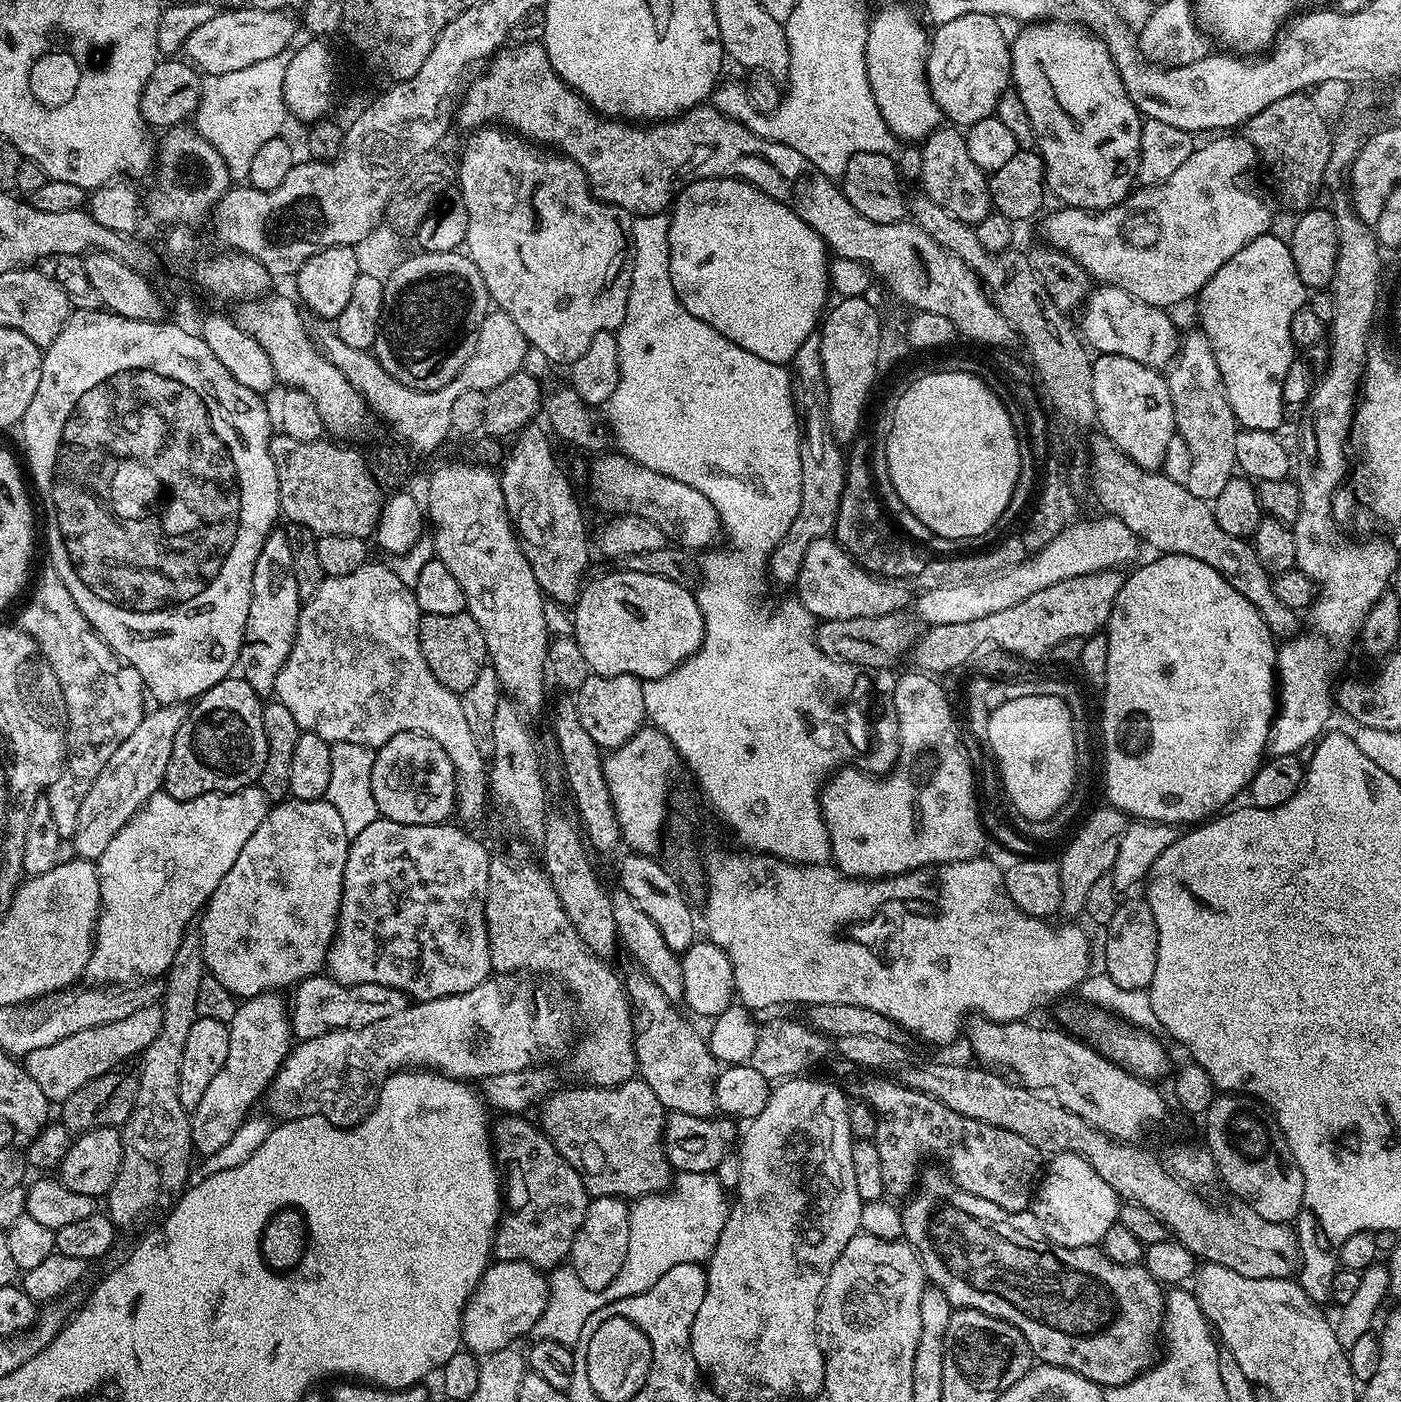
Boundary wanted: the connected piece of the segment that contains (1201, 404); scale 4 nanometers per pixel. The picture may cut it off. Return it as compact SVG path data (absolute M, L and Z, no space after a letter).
M1193 330L1180 341L1180 351L1167 369L1166 379L1170 390L1172 417L1176 419L1176 432L1190 446L1190 476L1187 486L1194 498L1209 502L1222 494L1226 482L1237 471L1234 438L1238 431L1236 415L1218 370L1212 347L1199 330Z

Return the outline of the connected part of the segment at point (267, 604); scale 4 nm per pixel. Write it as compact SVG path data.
M273 530L266 542L262 542L258 562L254 562L250 614L246 618L244 641L238 661L242 679L250 682L250 686L262 698L271 697L275 693L279 671L294 646L301 607L298 582L294 582L294 566L290 558L288 539L283 530Z

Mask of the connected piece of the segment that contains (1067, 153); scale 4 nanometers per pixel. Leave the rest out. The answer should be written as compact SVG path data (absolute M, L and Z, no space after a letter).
M1032 22L1017 34L1011 41L1012 49L1012 84L1014 91L1022 98L1022 106L1026 106L1026 114L1030 114L1030 126L1035 147L1044 159L1044 182L1049 193L1060 199L1061 205L1069 208L1084 208L1087 212L1106 212L1127 198L1134 188L1134 172L1136 161L1140 159L1140 126L1142 117L1136 103L1129 98L1126 86L1120 80L1116 63L1112 60L1110 50L1103 39L1091 31L1079 32L1068 24L1052 24L1056 22Z

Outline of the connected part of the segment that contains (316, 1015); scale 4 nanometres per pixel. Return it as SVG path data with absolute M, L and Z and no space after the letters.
M327 974L307 976L295 985L296 997L290 1000L292 1034L297 1041L318 1038L334 1030L370 1026L370 1022L382 1022L393 1014L402 1014L410 1003L409 997L390 986L377 984L339 984Z

